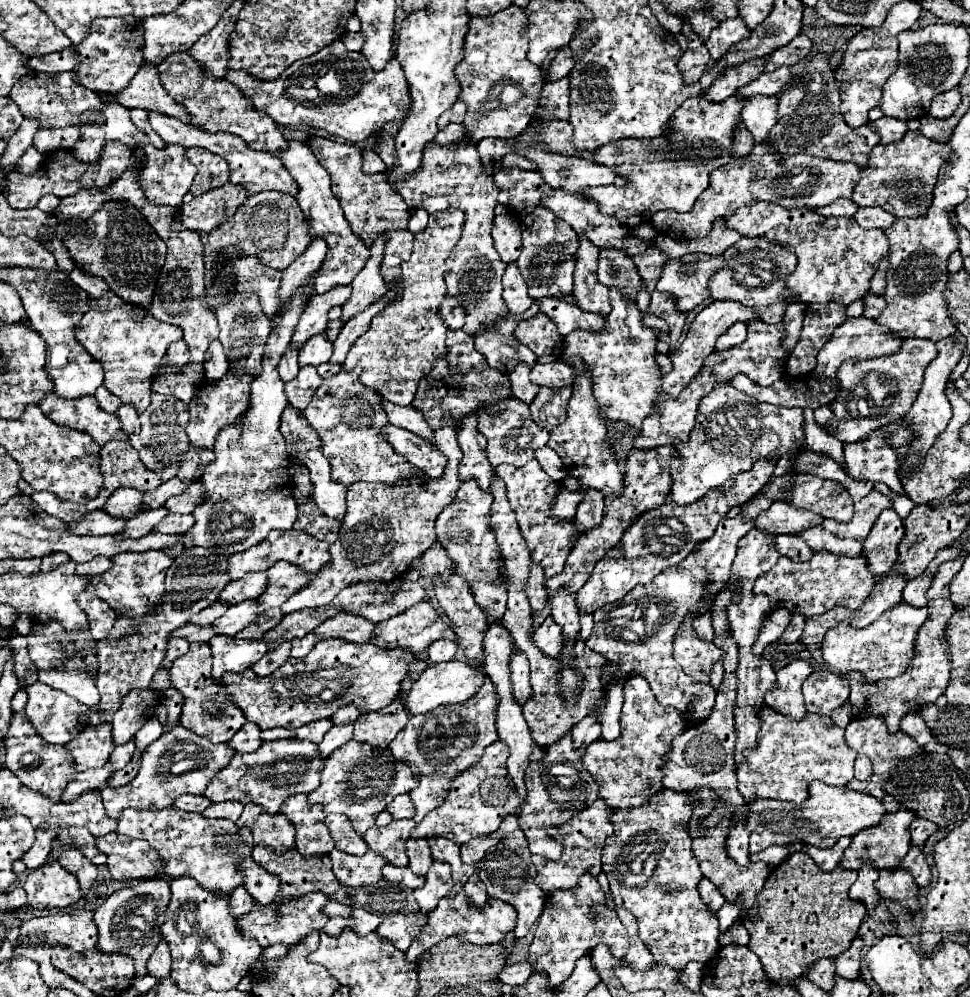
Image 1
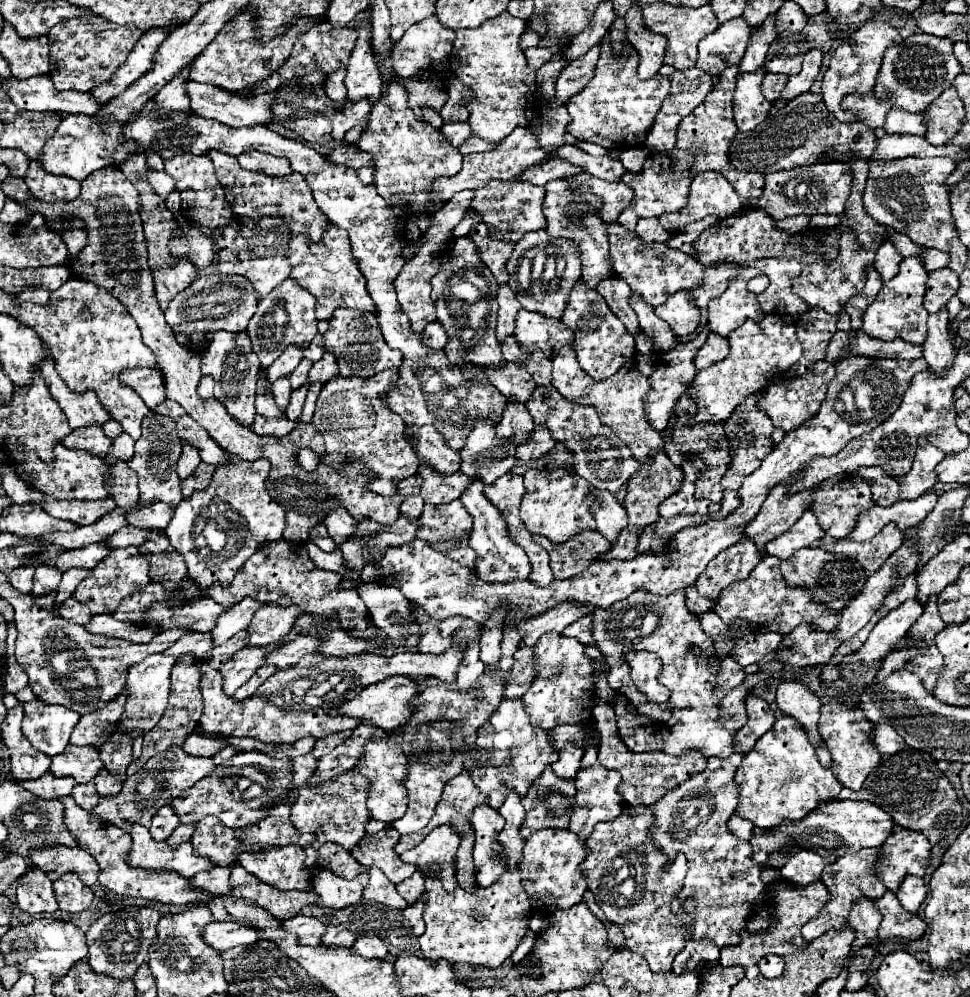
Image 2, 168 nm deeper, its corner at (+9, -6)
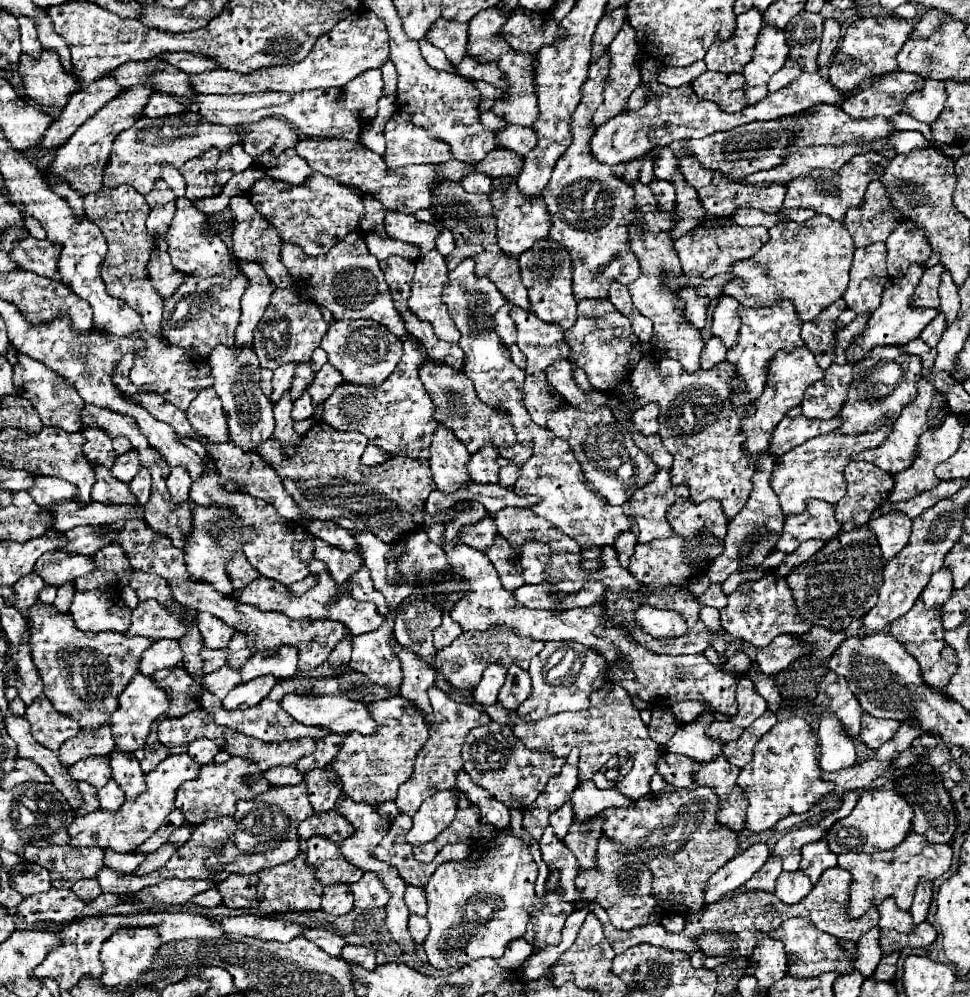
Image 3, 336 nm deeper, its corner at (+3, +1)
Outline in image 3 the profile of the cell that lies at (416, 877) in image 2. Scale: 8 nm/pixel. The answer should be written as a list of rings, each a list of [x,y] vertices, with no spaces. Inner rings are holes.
[[[407,885],[405,903],[407,903],[407,907],[409,907],[409,911],[411,911],[413,915],[425,917],[425,913],[427,913],[427,901],[425,901],[425,895],[423,895],[423,889],[421,889],[421,887]]]

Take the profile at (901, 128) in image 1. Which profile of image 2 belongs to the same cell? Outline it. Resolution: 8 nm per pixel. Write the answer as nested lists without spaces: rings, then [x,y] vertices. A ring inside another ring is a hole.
[[[893,108],[893,110],[889,110],[883,128],[887,134],[919,134],[919,136],[923,136],[927,132],[925,114],[911,114],[911,112]]]

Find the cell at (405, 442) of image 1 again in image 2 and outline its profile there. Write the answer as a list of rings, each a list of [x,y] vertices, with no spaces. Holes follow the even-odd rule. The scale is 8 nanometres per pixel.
[[[419,466],[419,474],[423,478],[421,496],[427,504],[449,504],[457,500],[469,484],[469,478],[465,478],[461,470],[457,474],[443,476],[435,470],[429,470],[429,466]]]

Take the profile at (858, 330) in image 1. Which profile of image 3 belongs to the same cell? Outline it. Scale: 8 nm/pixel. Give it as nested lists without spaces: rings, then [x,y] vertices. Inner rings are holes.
[[[939,313],[933,319],[933,323],[927,325],[927,329],[923,331],[923,335],[919,335],[919,339],[923,339],[929,347],[937,347],[937,343],[939,343],[939,339],[941,339],[941,335],[943,335],[945,329],[947,329],[947,325],[945,325],[945,319],[943,319],[943,313]]]

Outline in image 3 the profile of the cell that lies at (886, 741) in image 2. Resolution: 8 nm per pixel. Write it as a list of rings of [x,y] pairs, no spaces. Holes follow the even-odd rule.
[[[865,713],[863,721],[861,721],[861,741],[869,749],[875,751],[875,749],[879,749],[879,745],[889,741],[899,727],[901,727],[901,721],[877,719],[877,717],[871,717]]]

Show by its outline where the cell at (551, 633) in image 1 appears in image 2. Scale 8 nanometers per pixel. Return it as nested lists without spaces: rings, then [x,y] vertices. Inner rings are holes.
[[[521,646],[515,652],[515,664],[513,664],[513,672],[507,678],[507,686],[505,686],[505,698],[521,698],[533,678],[535,678],[535,648],[531,646]]]

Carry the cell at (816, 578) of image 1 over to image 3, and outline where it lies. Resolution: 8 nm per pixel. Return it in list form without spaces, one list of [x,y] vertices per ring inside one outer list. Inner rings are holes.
[[[767,573],[761,581],[755,583],[741,583],[739,589],[729,595],[729,605],[721,609],[721,625],[735,639],[743,639],[755,647],[767,647],[777,635],[783,633],[791,637],[801,637],[811,629],[811,625],[799,619],[785,577],[775,579],[773,573]]]

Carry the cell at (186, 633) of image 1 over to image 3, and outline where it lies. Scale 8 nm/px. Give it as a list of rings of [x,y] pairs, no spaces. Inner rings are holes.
[[[77,591],[69,609],[79,631],[115,631],[125,633],[131,619],[131,609],[121,605],[119,597],[109,591]]]

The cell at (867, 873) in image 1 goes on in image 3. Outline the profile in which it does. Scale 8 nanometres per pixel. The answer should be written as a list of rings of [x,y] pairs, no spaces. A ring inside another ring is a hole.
[[[871,929],[867,931],[859,941],[857,941],[857,961],[855,961],[855,969],[863,975],[863,977],[871,977],[873,971],[877,969],[879,961],[881,961],[881,947],[879,947],[879,929]]]

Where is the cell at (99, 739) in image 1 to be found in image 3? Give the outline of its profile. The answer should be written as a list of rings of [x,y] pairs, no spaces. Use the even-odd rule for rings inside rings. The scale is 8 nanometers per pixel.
[[[89,757],[81,759],[73,767],[69,767],[69,775],[75,781],[87,781],[95,789],[101,789],[111,779],[111,767],[107,757]]]

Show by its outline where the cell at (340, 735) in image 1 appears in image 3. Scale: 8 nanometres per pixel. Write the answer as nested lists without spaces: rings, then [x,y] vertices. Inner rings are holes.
[[[295,765],[271,767],[265,771],[265,777],[267,777],[269,785],[273,785],[273,787],[285,787],[285,785],[295,785],[295,783],[303,781],[303,775],[295,769]]]

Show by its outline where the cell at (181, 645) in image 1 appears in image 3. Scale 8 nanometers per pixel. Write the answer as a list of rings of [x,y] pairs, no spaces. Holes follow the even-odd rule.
[[[137,673],[131,683],[125,687],[123,695],[119,695],[119,709],[115,715],[111,715],[111,733],[115,739],[115,749],[123,753],[133,753],[145,745],[145,739],[149,735],[149,729],[153,721],[165,713],[165,709],[171,705],[169,697],[165,695],[163,689],[157,687],[157,683],[141,673]]]

